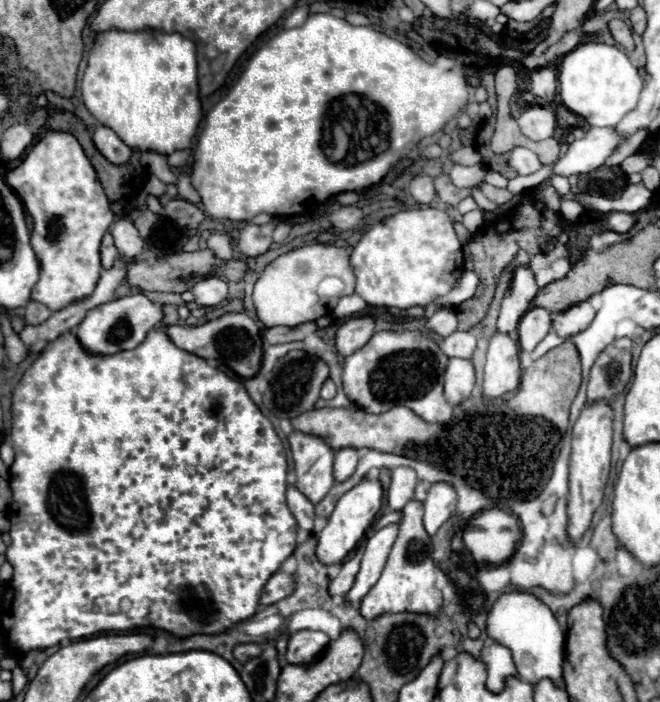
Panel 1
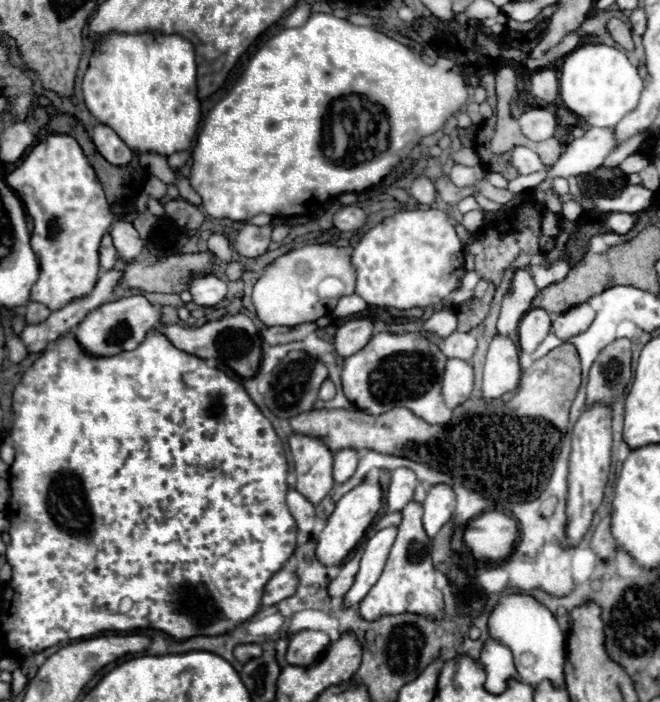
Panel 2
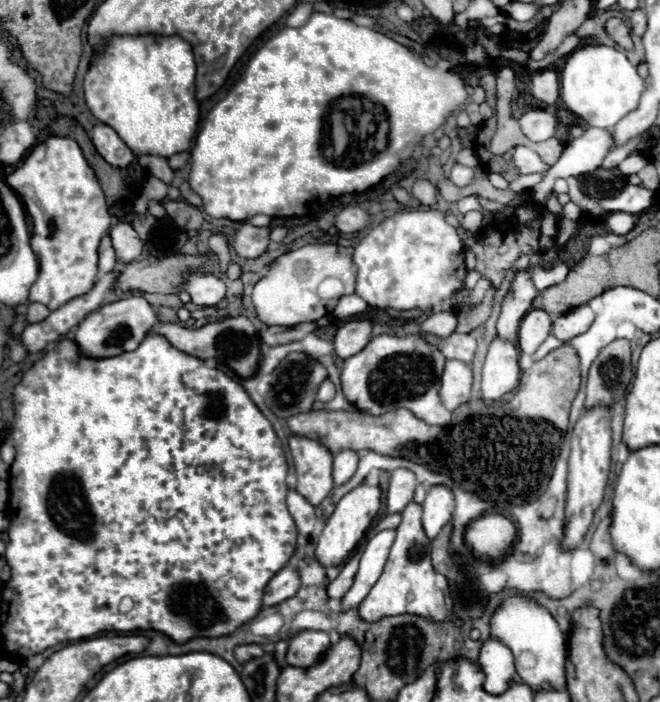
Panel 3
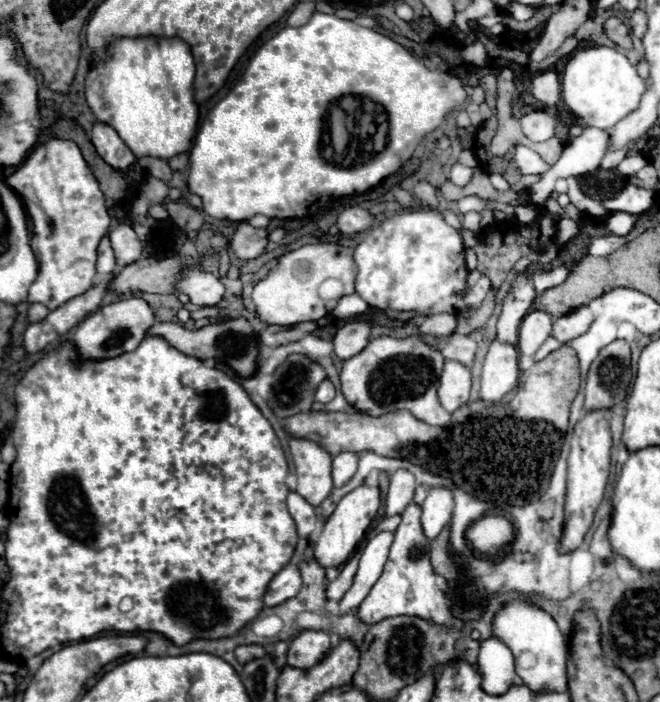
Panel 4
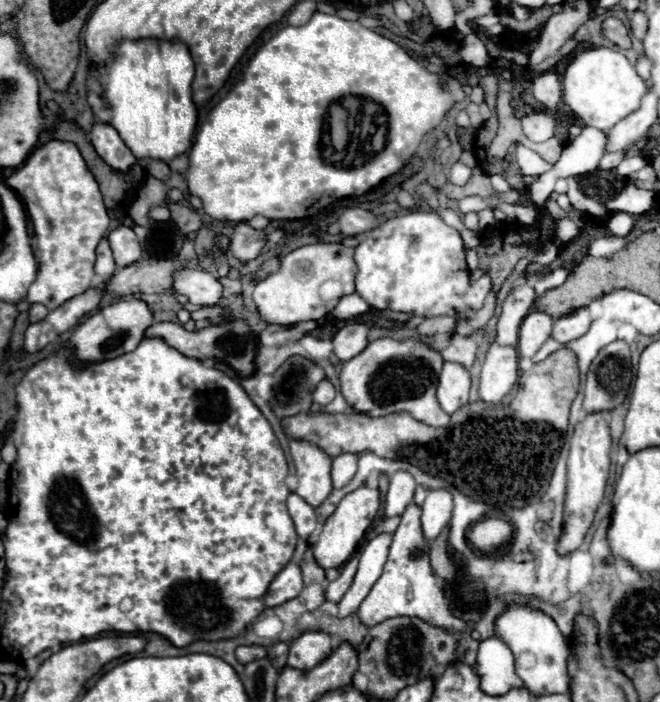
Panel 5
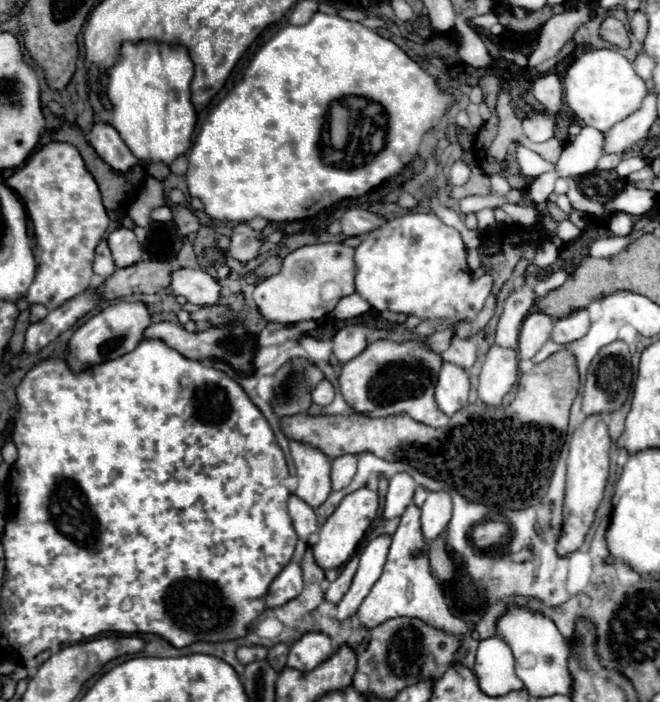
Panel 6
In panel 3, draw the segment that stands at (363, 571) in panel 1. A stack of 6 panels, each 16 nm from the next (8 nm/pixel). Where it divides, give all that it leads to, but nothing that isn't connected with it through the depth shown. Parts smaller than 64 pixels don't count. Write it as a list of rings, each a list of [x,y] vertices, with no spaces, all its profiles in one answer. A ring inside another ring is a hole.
[[[390,528],[390,530],[380,530],[378,534],[374,534],[368,540],[368,544],[364,548],[364,554],[360,558],[360,570],[354,578],[354,584],[346,592],[346,596],[342,598],[342,606],[340,606],[342,610],[358,606],[366,598],[370,588],[378,582],[394,538],[396,538],[396,530]]]

